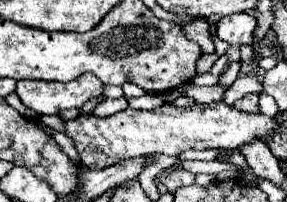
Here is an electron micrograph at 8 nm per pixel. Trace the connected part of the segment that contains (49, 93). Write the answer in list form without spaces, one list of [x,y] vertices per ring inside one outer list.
[[[84,73],[68,83],[18,81],[16,93],[28,109],[40,115],[56,115],[66,109],[78,109],[90,97],[102,95],[102,83],[94,73]]]

